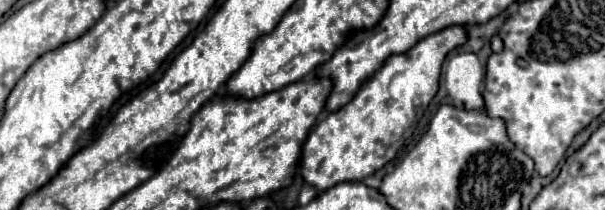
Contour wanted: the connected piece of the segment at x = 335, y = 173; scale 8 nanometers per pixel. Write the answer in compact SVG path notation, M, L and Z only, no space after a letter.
M458 25L428 35L408 53L392 55L382 69L358 89L348 105L324 115L302 147L300 175L304 183L322 193L344 181L362 181L390 163L434 99L444 57L464 41L466 33Z

